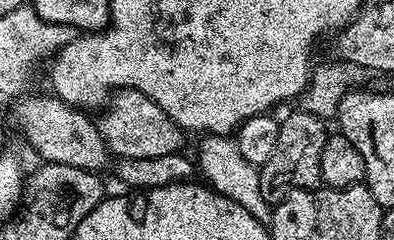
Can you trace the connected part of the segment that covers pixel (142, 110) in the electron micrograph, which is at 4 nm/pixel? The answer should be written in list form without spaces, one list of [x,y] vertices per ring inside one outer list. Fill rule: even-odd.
[[[121,89],[111,98],[111,103],[108,110],[105,108],[99,114],[101,117],[98,128],[104,146],[113,158],[158,159],[159,156],[179,153],[185,148],[185,130],[172,122],[166,113],[146,95],[142,95],[139,89]]]

